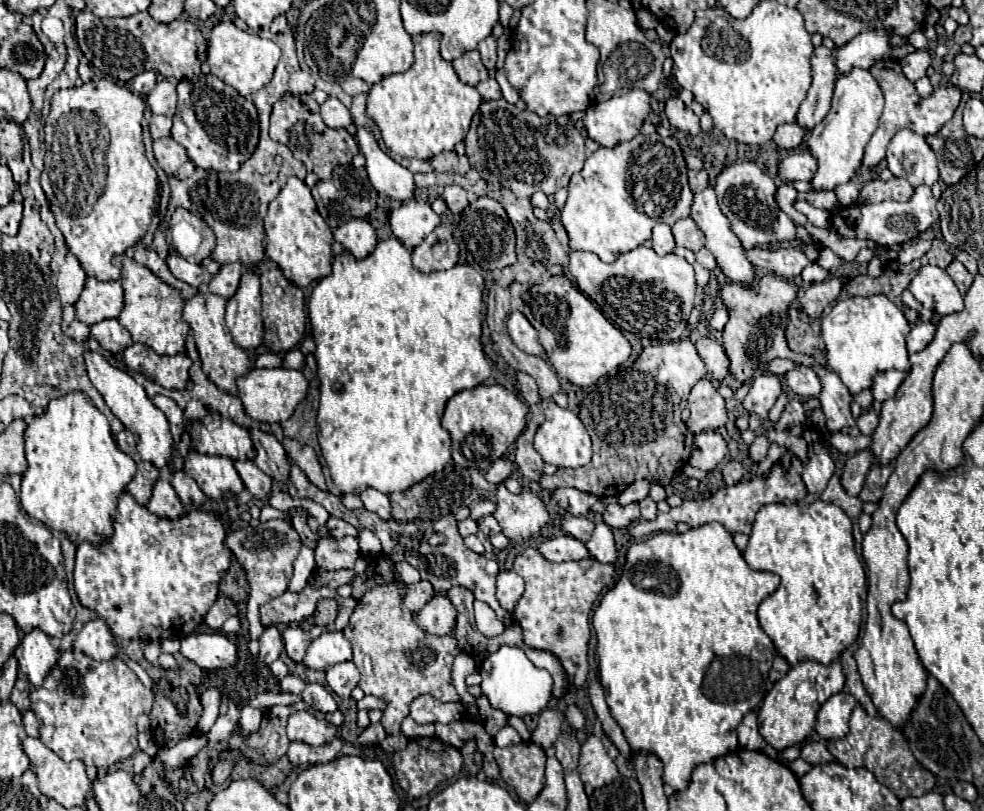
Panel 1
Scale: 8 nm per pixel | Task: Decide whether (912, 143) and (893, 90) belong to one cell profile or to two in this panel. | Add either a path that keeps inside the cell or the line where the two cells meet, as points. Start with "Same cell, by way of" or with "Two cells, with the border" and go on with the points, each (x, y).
Two cells, with the border (883, 162), (888, 144), (898, 130), (909, 128), (914, 130), (916, 134), (926, 137)

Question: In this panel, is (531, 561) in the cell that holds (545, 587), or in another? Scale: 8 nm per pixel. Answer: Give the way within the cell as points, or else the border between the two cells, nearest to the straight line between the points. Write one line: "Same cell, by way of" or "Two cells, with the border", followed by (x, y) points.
Same cell, by way of (545, 585)

